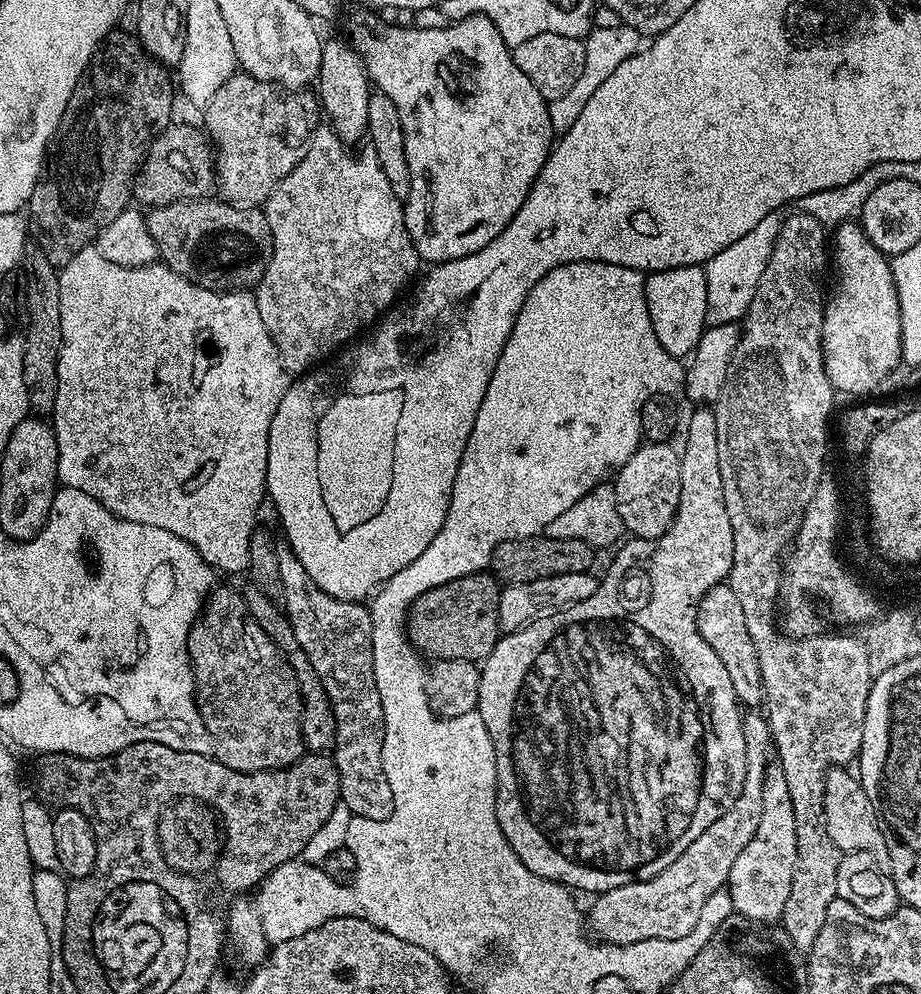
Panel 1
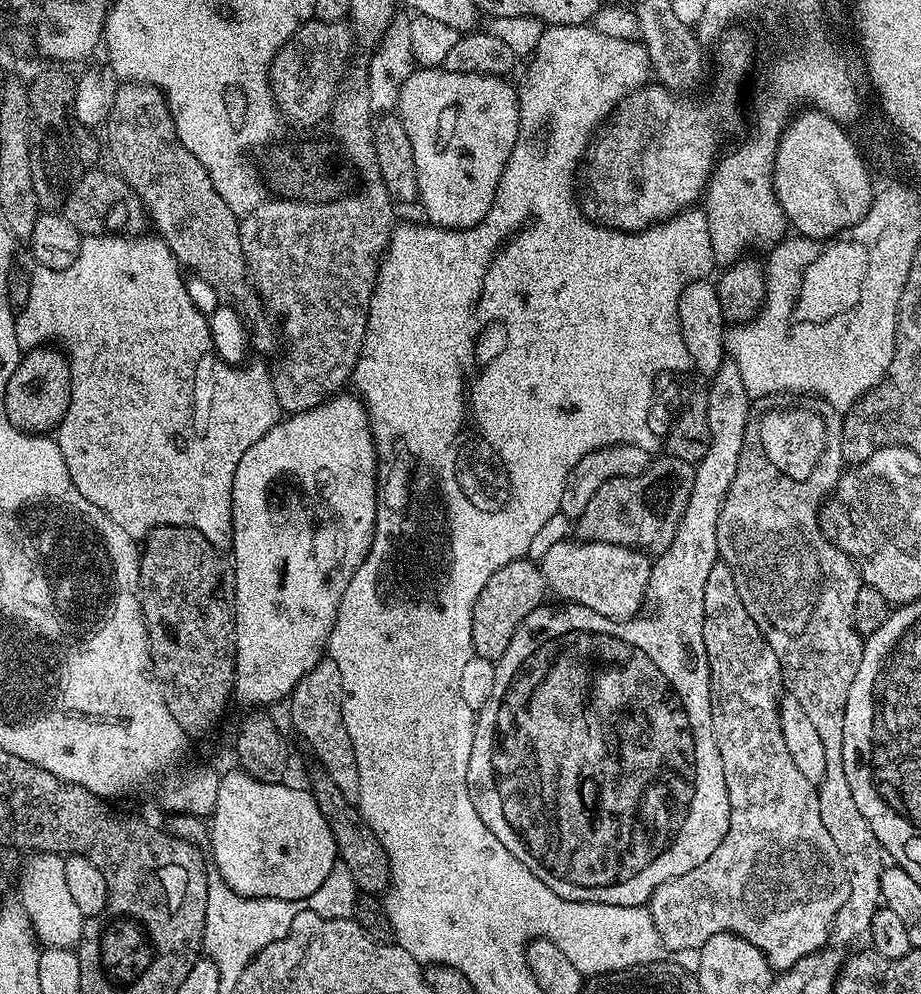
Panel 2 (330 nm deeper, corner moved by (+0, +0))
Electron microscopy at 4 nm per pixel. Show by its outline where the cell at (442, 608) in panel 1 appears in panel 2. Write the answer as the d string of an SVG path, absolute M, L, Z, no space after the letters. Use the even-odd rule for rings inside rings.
M527 558L510 562L502 566L502 570L490 574L490 582L482 586L482 594L478 594L478 602L474 602L472 607L473 653L493 662L500 660L502 654L506 654L506 646L510 646L510 638L514 638L526 614L545 603L544 592L544 575Z

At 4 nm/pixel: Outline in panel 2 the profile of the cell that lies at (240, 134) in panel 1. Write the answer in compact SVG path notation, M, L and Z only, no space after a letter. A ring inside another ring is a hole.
M307 20L300 25L297 32L285 42L272 59L268 70L268 78L272 81L272 96L276 100L277 109L285 121L293 120L296 124L316 124L319 120L327 121L335 105L340 79L348 68L348 59L352 56L354 32L347 23L339 20Z

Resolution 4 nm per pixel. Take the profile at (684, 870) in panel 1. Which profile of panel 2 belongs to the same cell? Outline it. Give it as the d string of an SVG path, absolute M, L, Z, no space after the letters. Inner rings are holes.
M717 562L712 567L706 578L702 606L702 638L708 655L708 668L712 671L712 729L718 742L718 754L722 758L730 798L730 826L718 850L714 850L702 866L694 866L694 870L658 886L646 907L654 918L660 941L669 953L687 948L699 949L707 940L714 938L714 934L732 932L758 946L772 969L784 972L829 943L834 918L850 894L850 882L846 866L842 866L842 854L838 854L838 846L834 846L834 838L830 838L822 822L817 785L806 782L806 777L798 771L798 766L794 766L786 751L778 703L782 695L780 663L774 650L770 650L764 641L754 618L746 614L746 606L742 606L742 598L738 598L738 586L734 586L730 566Z

